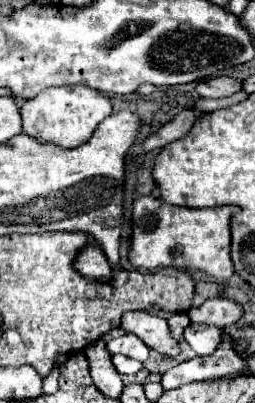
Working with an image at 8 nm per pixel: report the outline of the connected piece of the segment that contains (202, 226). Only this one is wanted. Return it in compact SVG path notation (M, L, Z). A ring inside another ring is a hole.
M140 196L132 214L132 250L130 262L136 268L160 270L166 266L184 270L202 270L218 280L234 274L230 258L230 220L238 212L236 206L186 208L166 204L160 196Z

